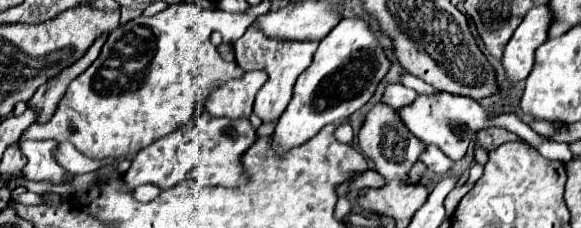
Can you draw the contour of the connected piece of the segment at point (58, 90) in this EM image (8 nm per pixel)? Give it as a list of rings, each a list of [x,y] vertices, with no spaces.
[[[106,35],[100,37],[100,39],[96,39],[96,43],[88,49],[88,53],[86,53],[80,61],[76,61],[74,65],[70,65],[68,69],[64,69],[64,73],[52,77],[52,81],[46,81],[46,83],[34,93],[34,97],[30,99],[28,105],[40,109],[40,117],[36,117],[36,123],[44,123],[44,121],[48,121],[48,119],[52,117],[52,113],[56,111],[56,105],[58,105],[60,99],[64,97],[68,85],[70,85],[84,69],[88,69],[88,67],[94,63],[94,59],[98,57],[104,41],[106,41]]]

